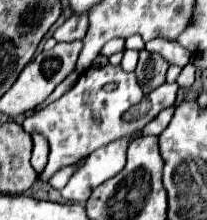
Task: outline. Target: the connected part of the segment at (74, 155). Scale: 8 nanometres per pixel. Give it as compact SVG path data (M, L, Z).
M104 65L104 67L90 67L86 69L74 87L64 93L58 101L50 103L42 111L34 113L32 117L26 117L22 127L24 131L38 131L50 141L50 157L44 173L40 175L42 181L48 181L58 169L66 165L78 163L82 157L88 157L98 147L120 139L136 129L142 129L148 125L162 109L172 107L176 103L178 85L176 83L164 83L156 91L150 93L150 109L134 119L126 119L126 113L134 109L138 103L142 103L142 89L136 81L134 73L126 73L120 65Z

